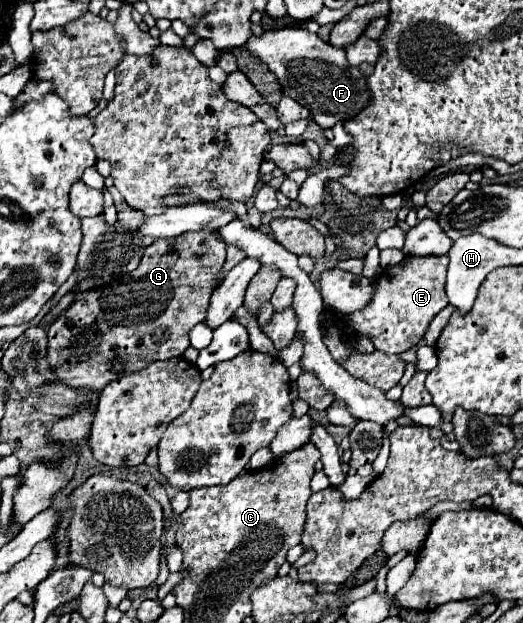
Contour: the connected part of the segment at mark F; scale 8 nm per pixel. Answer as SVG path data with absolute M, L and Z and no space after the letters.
M285 27L279 31L265 31L259 37L251 35L243 47L253 57L267 63L271 73L275 73L283 95L289 95L309 109L319 127L333 127L339 121L347 121L369 103L367 83L365 77L359 75L359 69L347 65L343 49L331 47L315 33L299 27Z

